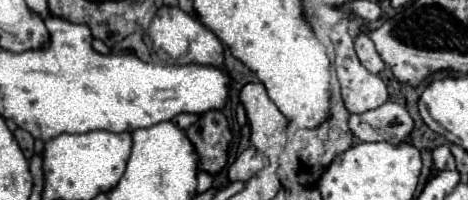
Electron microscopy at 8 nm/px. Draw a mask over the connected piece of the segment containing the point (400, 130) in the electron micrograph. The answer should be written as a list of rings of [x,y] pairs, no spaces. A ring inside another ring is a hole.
[[[385,102],[375,110],[351,114],[349,128],[361,142],[389,142],[397,146],[407,142],[413,132],[413,118],[403,106]]]

